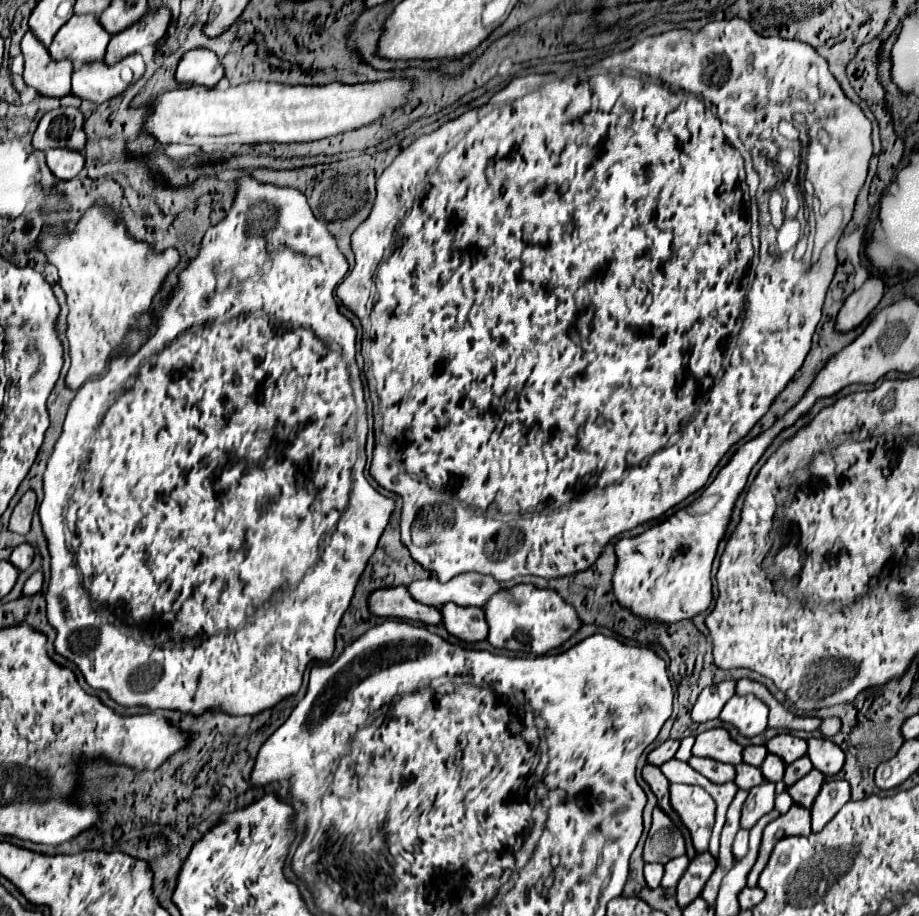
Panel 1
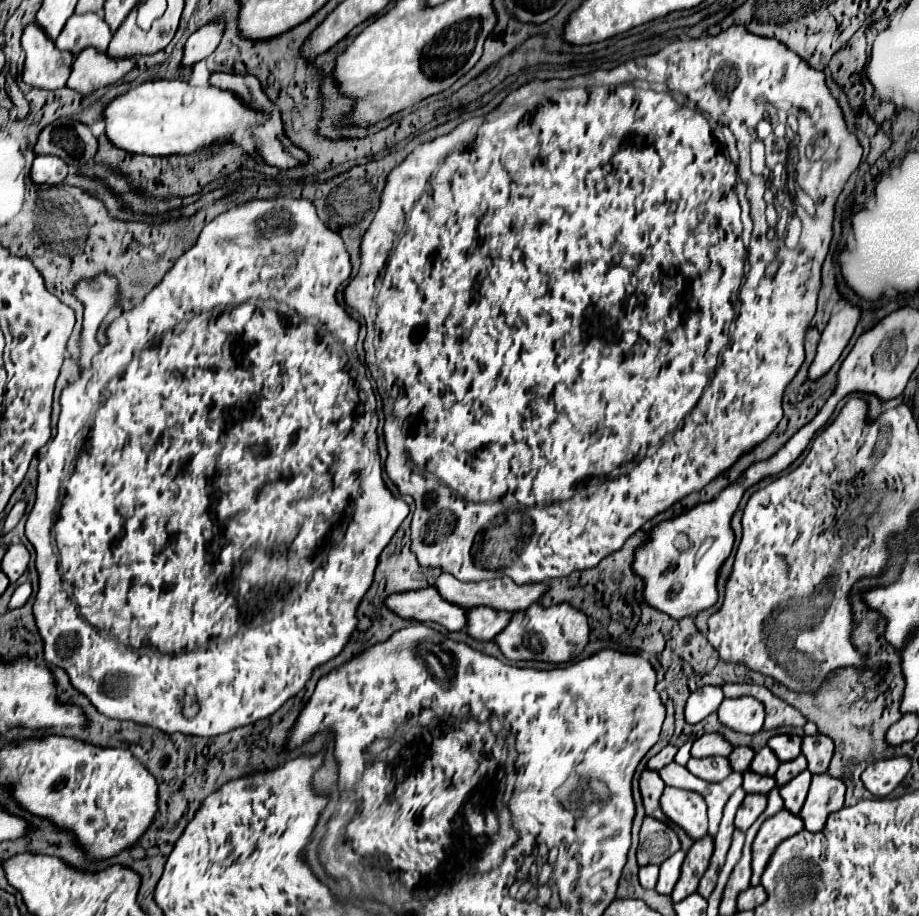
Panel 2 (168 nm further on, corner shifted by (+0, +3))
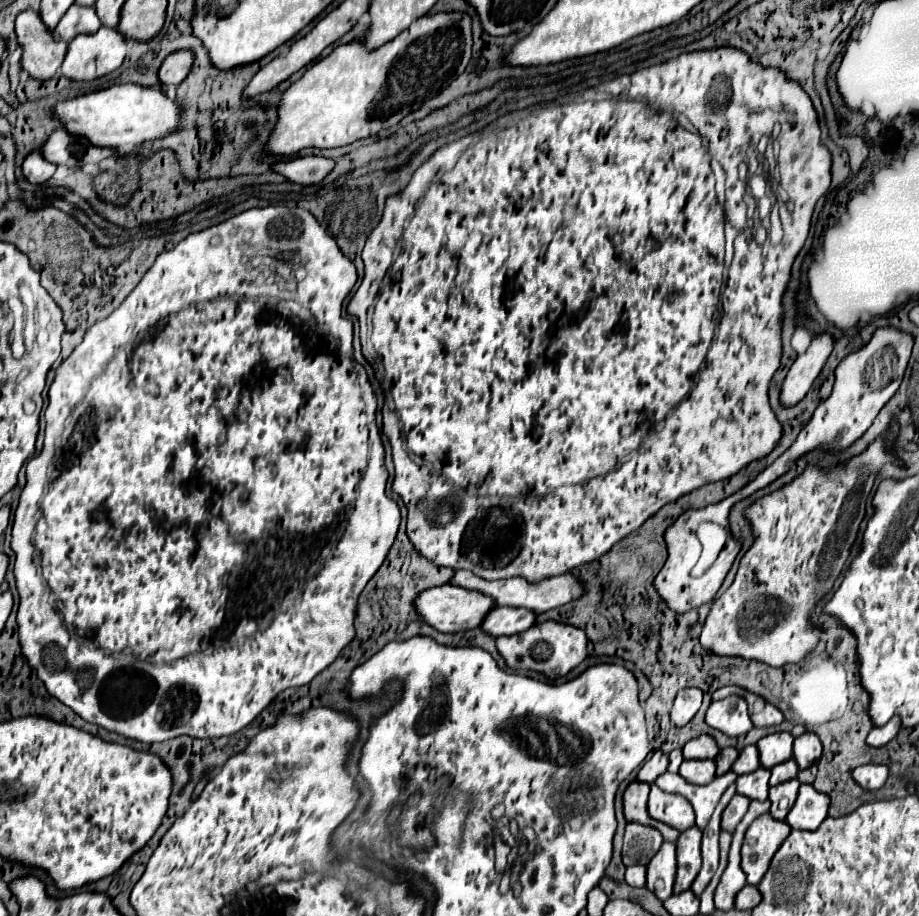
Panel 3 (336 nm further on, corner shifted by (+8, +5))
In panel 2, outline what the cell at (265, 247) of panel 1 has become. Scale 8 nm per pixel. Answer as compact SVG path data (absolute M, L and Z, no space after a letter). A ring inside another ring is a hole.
M278 197L278 199L252 199L252 201L246 201L242 205L236 205L234 209L228 209L226 213L218 215L214 221L210 221L196 245L192 249L188 249L176 263L174 267L168 271L168 275L164 275L162 283L156 285L148 295L146 299L136 305L132 311L126 311L122 313L120 319L116 319L110 327L108 327L108 341L106 345L102 347L102 351L92 359L92 365L88 369L82 371L80 379L72 385L68 385L64 391L62 391L62 397L60 397L60 405L62 405L62 413L60 413L60 419L57 424L56 437L50 440L48 444L48 451L46 455L40 459L40 477L38 477L38 487L36 487L36 505L34 509L30 511L28 515L28 521L26 521L26 537L28 541L34 545L36 549L36 569L38 569L38 575L40 575L40 589L38 589L38 595L36 595L36 601L34 601L34 617L36 617L36 625L38 625L38 631L44 639L44 657L50 665L58 665L62 669L66 669L66 673L70 675L70 683L80 691L84 693L100 713L112 717L112 719L132 719L132 721L138 721L138 723L144 723L144 725L150 725L150 727L156 727L160 731L168 731L168 733L184 733L184 735L200 735L200 737L212 737L212 735L222 735L224 731L232 731L236 727L242 727L242 725L250 725L258 719L264 719L268 715L272 715L278 707L282 707L282 703L286 703L290 697L294 697L304 685L306 681L310 679L312 675L312 669L316 665L322 665L326 661L330 661L332 657L336 657L342 647L346 645L346 641L350 639L354 627L356 627L356 607L360 603L360 599L364 597L364 593L368 591L370 583L372 583L372 575L374 575L374 569L378 565L378 555L382 553L382 549L388 545L388 541L392 539L394 531L400 527L400 523L404 521L404 517L408 515L408 505L406 501L402 499L396 499L384 485L382 481L382 468L381 460L378 454L378 436L376 433L378 420L376 410L376 397L373 393L373 385L369 379L366 379L364 375L364 367L358 359L358 353L356 350L356 343L359 336L360 323L354 321L336 301L336 289L342 281L348 279L350 275L350 257L344 249L344 243L340 239L340 235L336 231L332 231L326 223L322 223L316 215L316 209L312 205L312 201L308 199L290 199L290 197ZM252 303L252 305L250 305ZM288 305L288 307L284 307ZM216 307L216 311L212 311ZM220 307L224 307L226 311L226 317L220 313ZM204 313L204 315L200 315ZM184 321L184 323L182 323ZM180 323L180 327L176 327ZM174 327L174 329L172 329ZM172 329L172 331L170 331ZM166 331L166 333L164 333ZM164 333L164 335L162 335ZM152 335L156 335L158 339L152 339ZM162 335L162 337L160 337ZM104 387L108 387L108 395L104 395L104 403L102 403L102 391ZM362 387L370 387L370 393L366 391L365 395L360 395ZM372 391L372 392L371 392ZM326 393L330 397L330 413L328 413L328 403L326 403ZM370 394L370 395L369 395ZM212 399L212 401L210 401ZM102 403L102 405L100 405ZM98 407L98 411L96 411ZM96 413L96 415L95 415ZM94 415L94 417L92 417ZM372 417L372 419L370 419ZM232 419L244 419L234 425L228 425L232 423ZM374 420L374 423L372 423ZM176 425L176 427L174 427ZM92 428L92 431L91 431ZM182 439L182 441L180 441ZM242 443L246 443L244 447L240 447ZM84 447L96 447L96 451L84 451ZM56 455L56 457L54 457ZM304 459L304 461L302 461ZM298 463L298 465L296 465ZM362 467L362 471L360 471ZM364 467L368 467L364 471ZM300 471L300 473L298 473ZM326 475L326 477L324 477ZM63 479L63 481L62 481ZM356 493L358 493L358 499L356 499ZM60 495L60 499L58 499ZM56 499L58 499L58 507L56 507ZM352 503L352 505L350 505ZM348 511L348 513L346 513ZM346 515L346 523L342 521L342 517ZM52 517L54 517L54 527L52 527ZM340 521L342 521L342 527L344 527L344 533L340 535ZM138 525L138 529L136 529ZM52 533L54 533L54 539L52 539ZM336 535L340 535L340 539L330 547L328 551L328 543L332 543L332 539L336 539ZM134 539L134 541L132 541ZM54 541L54 543L52 543ZM56 547L56 551L54 551ZM58 557L58 559L56 559ZM328 557L328 559L326 559ZM326 559L326 563L324 563ZM128 563L128 565L126 565ZM324 565L324 567L322 567ZM318 567L318 569L316 569ZM312 571L314 573L314 579L312 579ZM63 584L63 587L62 587ZM136 587L136 589L134 589ZM70 593L70 595L68 595ZM72 597L72 599L70 599ZM76 601L76 603L74 603ZM78 607L80 611L78 611ZM138 611L138 613L136 613ZM84 615L84 617L82 617ZM88 619L88 621L86 621ZM90 623L96 623L90 625ZM192 687L192 689L190 689Z

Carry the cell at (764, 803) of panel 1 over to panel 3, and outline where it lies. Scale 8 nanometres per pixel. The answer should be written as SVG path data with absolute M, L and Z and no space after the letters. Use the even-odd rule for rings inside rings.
M736 793L736 795L732 797L732 801L728 803L728 807L724 809L724 813L722 813L722 829L732 833L732 831L736 829L736 825L740 823L740 819L744 817L748 805L750 805L750 801L748 801L744 795L738 795L738 793Z

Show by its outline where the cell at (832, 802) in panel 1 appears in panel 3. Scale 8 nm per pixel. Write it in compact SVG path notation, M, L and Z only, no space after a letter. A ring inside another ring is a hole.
M802 785L798 799L792 807L792 811L786 817L786 823L792 829L818 829L820 823L826 819L830 805L830 797L818 793L812 785Z

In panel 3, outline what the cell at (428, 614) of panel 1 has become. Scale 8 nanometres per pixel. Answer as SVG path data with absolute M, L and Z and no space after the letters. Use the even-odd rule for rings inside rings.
M442 585L442 587L432 587L424 593L420 593L420 597L416 599L416 607L418 607L420 615L438 631L458 633L458 631L480 627L484 617L488 615L490 609L496 607L496 603L492 597L478 593L478 591L468 591L468 589L456 587L456 585Z

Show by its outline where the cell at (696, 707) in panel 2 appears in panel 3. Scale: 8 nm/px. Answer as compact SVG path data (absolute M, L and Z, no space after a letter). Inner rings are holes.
M684 689L674 699L674 709L670 709L670 721L676 727L686 725L702 705L702 691L700 689Z

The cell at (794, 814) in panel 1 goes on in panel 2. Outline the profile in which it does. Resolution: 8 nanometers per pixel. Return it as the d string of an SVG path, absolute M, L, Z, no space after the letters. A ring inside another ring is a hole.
M782 809L780 813L776 813L774 817L766 819L766 823L760 827L754 845L752 845L752 885L760 883L760 875L770 859L770 855L774 853L774 849L788 837L800 833L804 829L804 821L794 815L788 813L786 809Z

